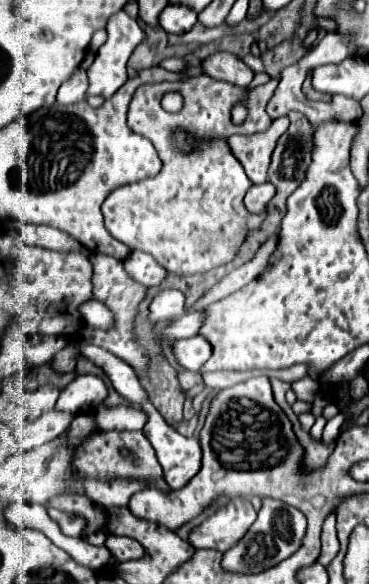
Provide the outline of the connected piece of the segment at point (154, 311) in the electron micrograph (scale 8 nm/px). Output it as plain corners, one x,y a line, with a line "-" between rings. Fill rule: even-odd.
166,289
162,291
150,305
150,319
154,323
166,323
184,313
184,295
178,289
-
166,315
172,315
168,319

